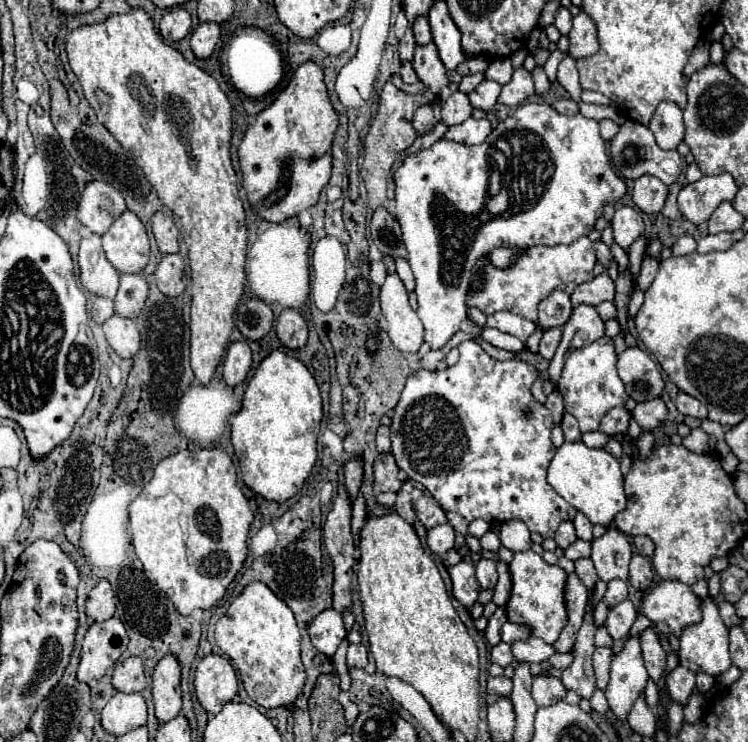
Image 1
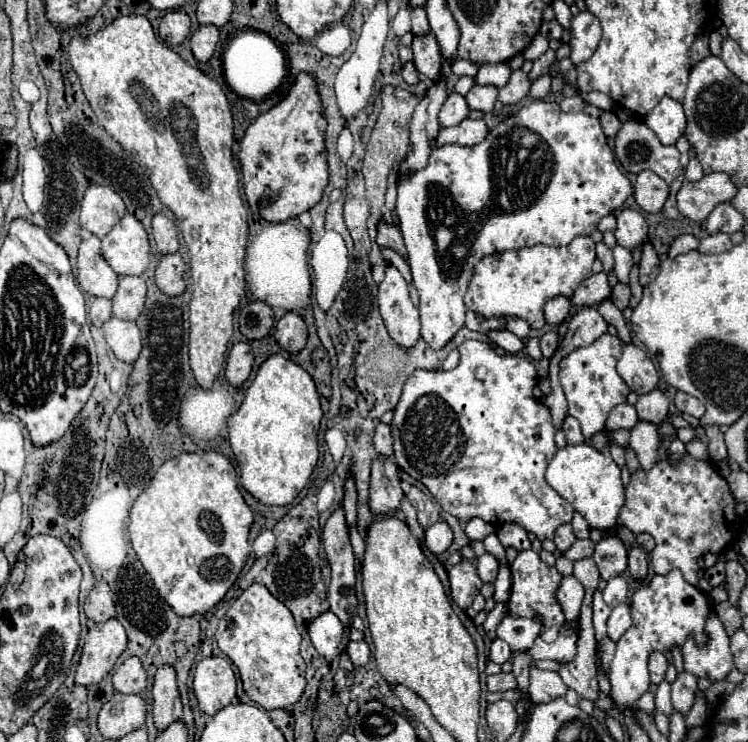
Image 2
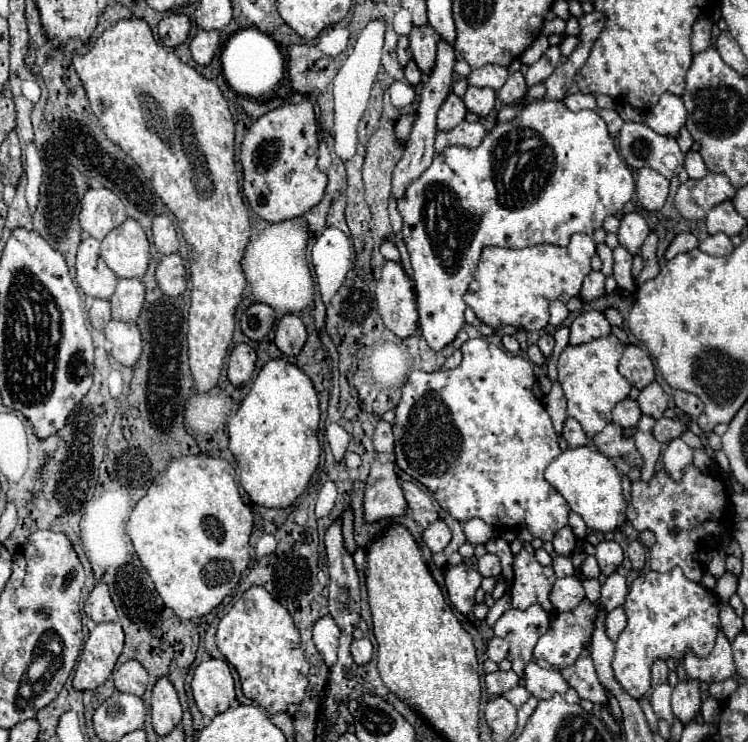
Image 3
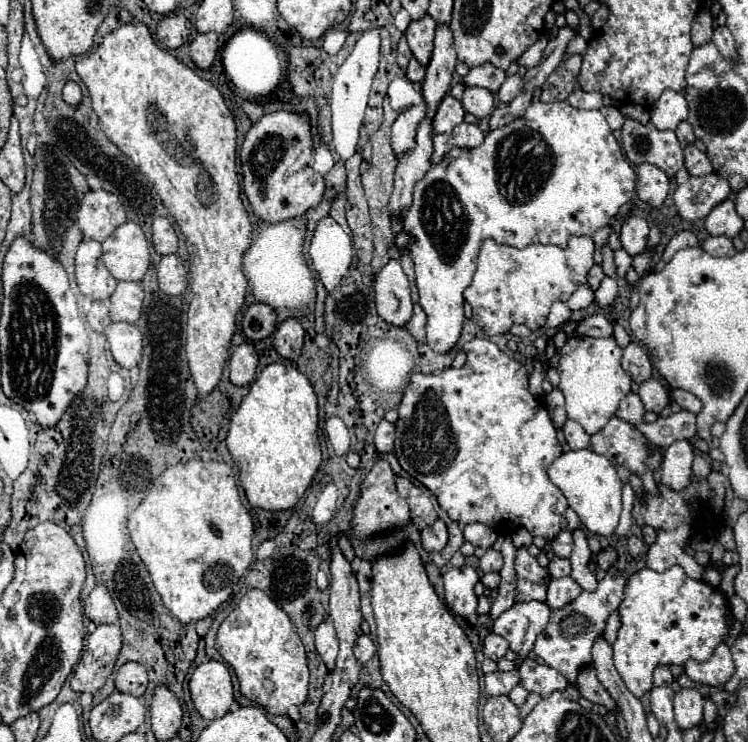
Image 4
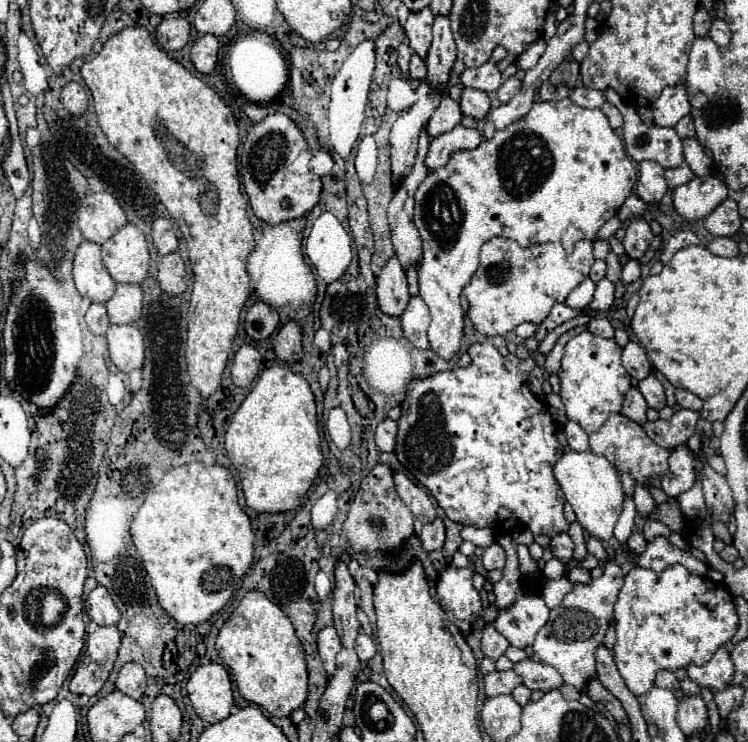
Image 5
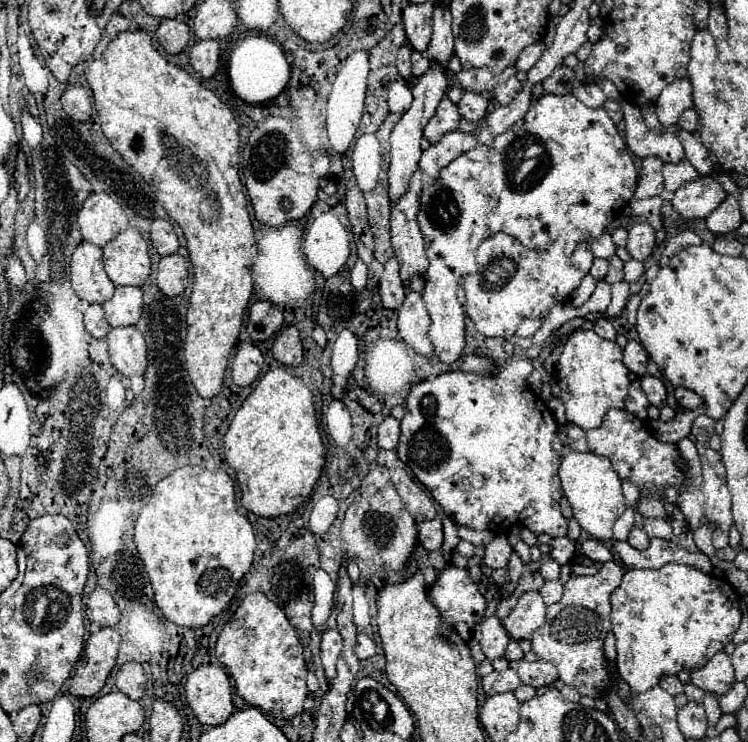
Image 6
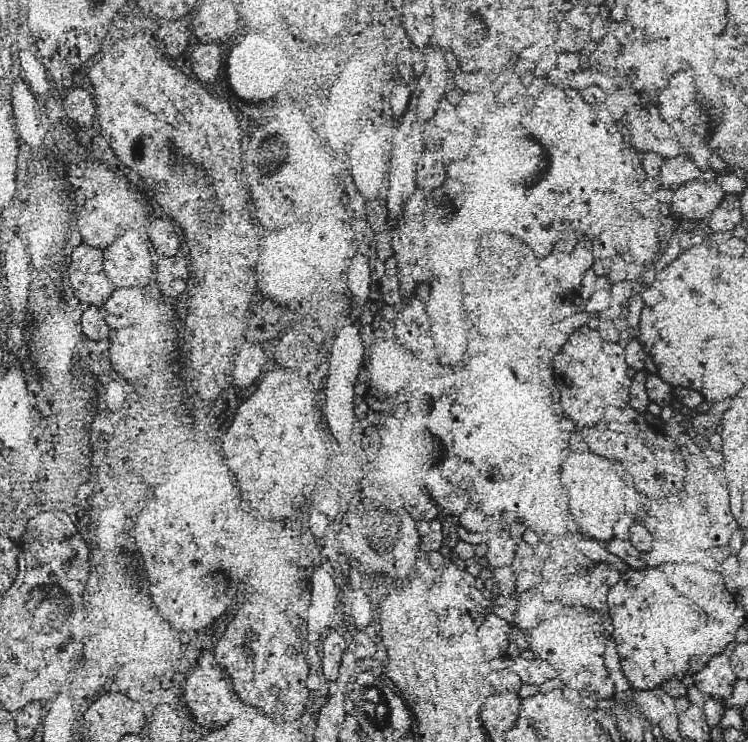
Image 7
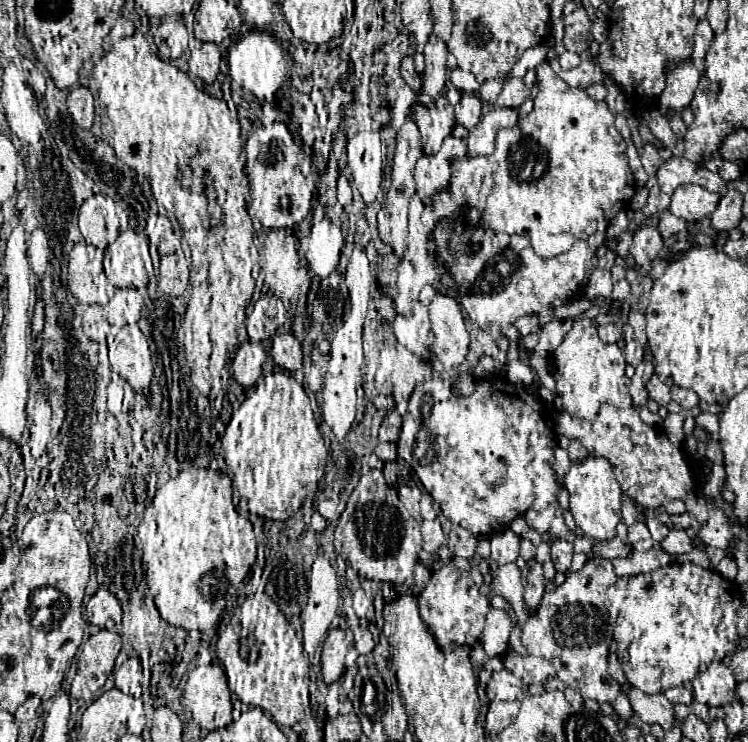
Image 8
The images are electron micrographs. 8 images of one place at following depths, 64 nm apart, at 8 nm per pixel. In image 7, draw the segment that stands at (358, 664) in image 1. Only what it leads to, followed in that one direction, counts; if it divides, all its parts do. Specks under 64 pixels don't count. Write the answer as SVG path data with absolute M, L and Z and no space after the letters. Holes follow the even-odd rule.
M354 630L354 642L356 642L356 656L366 658L372 654L372 640L364 630Z

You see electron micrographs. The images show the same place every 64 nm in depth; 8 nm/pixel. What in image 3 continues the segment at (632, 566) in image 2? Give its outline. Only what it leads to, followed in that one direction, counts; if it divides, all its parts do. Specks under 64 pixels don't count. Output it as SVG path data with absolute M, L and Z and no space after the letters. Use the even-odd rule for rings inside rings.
M632 540L630 546L628 546L628 556L630 556L630 562L636 570L642 570L644 568L644 562L646 562L646 550L644 546L638 542L638 540Z

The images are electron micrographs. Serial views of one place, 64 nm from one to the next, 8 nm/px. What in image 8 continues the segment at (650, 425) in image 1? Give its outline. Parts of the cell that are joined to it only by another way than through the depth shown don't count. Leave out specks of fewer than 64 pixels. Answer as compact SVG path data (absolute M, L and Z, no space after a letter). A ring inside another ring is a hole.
M652 376L652 380L648 382L648 394L652 400L656 400L660 406L666 406L672 398L670 398L670 388L658 378L658 376Z

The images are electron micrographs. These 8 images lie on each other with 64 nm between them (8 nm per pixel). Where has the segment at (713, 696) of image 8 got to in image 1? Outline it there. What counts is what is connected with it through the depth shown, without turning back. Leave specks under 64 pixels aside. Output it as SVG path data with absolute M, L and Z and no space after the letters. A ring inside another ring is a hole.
M704 598L702 602L702 622L688 626L682 632L680 638L680 664L686 666L688 670L692 670L694 674L710 674L710 676L720 676L722 672L726 672L732 666L730 654L728 654L728 628L724 626L720 614L718 614L718 606L710 600Z

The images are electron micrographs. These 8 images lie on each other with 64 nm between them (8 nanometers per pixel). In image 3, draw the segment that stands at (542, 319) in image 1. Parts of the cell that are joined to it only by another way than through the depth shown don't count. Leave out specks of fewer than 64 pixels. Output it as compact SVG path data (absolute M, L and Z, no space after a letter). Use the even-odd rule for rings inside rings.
M555 300L549 306L550 319L549 323L552 326L560 326L569 315L569 310L564 302ZM558 320L558 322L554 322Z

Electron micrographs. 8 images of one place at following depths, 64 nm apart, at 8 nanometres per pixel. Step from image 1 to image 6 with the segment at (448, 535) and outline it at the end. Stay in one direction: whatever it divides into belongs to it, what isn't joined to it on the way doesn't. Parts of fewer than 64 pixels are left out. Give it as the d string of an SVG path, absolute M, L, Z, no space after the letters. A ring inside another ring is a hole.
M440 518L422 522L422 524L420 524L420 530L418 530L418 540L422 542L422 546L424 546L426 550L438 550L438 548L442 546L442 542L444 542Z

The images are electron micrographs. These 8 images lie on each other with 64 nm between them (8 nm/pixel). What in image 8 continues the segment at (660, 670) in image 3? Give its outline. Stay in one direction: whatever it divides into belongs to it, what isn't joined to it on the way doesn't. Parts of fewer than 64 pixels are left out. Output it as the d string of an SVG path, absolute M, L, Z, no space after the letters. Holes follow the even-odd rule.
M674 686L674 688L666 688L664 696L670 702L682 702L682 704L692 704L692 690L688 690L686 686Z

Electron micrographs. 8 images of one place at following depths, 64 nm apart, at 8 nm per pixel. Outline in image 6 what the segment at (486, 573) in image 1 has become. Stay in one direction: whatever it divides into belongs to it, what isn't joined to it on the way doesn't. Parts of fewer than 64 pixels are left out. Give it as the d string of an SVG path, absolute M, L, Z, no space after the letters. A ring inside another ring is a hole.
M505 535L496 536L488 546L486 546L486 554L484 554L484 562L486 566L494 568L506 568L508 566L508 556L513 549L509 543L508 537Z

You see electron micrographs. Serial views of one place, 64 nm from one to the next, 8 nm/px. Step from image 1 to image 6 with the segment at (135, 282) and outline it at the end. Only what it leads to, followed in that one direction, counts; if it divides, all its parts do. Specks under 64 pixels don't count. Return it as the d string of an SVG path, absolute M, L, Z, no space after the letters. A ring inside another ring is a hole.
M116 286L114 296L102 308L112 328L136 324L142 314L142 290L138 286Z

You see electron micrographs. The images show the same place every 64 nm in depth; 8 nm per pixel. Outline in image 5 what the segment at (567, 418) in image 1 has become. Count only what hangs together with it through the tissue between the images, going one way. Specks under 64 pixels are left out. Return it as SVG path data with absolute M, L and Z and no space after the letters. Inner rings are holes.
M568 422L564 426L564 434L568 440L568 446L576 452L586 452L588 450L588 434L576 424L576 422Z

